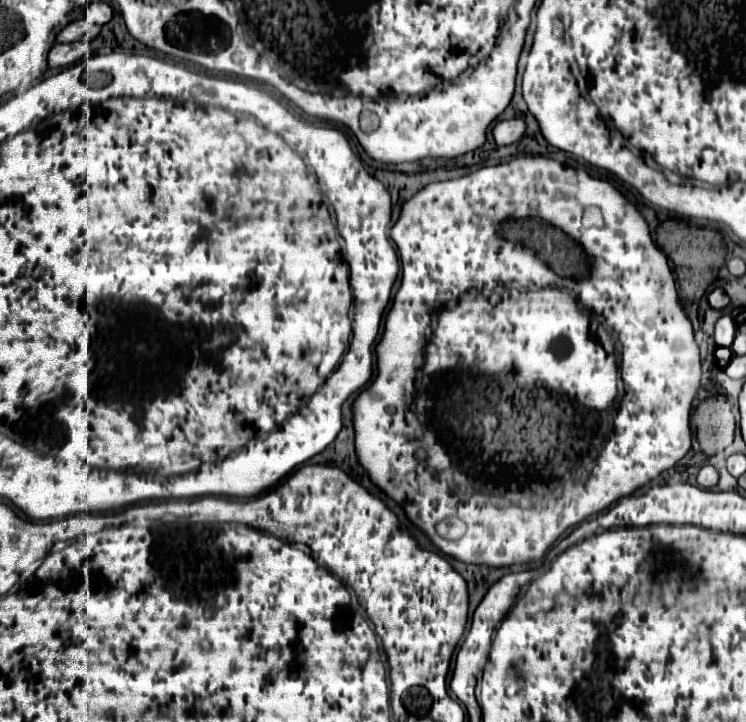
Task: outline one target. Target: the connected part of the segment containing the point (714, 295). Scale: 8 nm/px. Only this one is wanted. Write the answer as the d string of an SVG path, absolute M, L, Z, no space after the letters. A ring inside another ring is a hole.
M714 289L714 291L708 295L708 301L710 301L710 307L714 307L714 309L724 309L724 307L730 303L728 295L724 293L724 289Z

